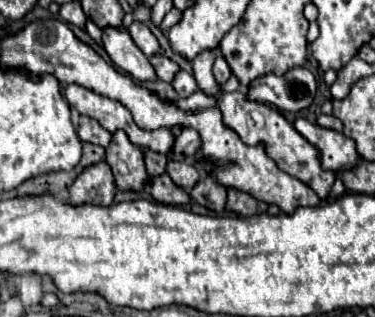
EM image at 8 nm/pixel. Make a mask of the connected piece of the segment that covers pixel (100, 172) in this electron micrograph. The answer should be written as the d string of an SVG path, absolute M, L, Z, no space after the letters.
M102 161L92 165L78 175L70 187L70 205L102 205L110 207L114 203L116 185L110 173L110 167Z

